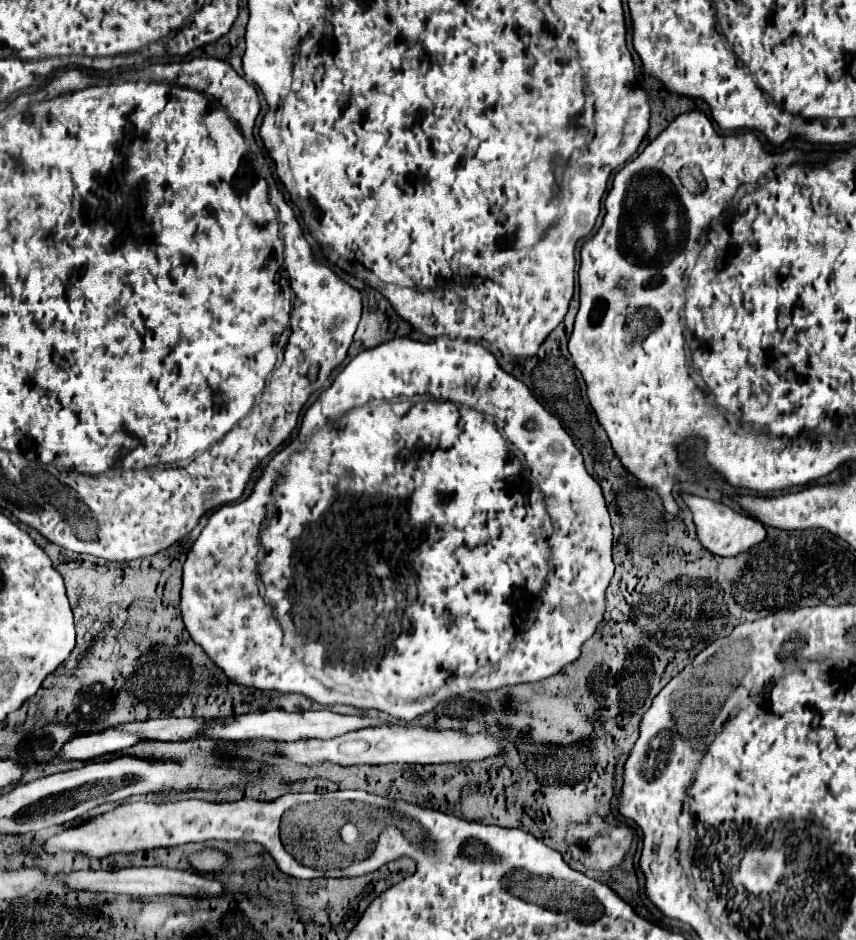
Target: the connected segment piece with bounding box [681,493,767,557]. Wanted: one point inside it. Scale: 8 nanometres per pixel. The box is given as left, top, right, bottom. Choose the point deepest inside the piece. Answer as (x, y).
(725, 532)

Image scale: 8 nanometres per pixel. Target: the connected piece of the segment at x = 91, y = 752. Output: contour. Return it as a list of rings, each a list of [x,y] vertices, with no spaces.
[[[107,731],[107,733],[97,733],[97,735],[85,735],[85,737],[75,737],[71,739],[63,751],[61,751],[61,761],[89,761],[97,759],[107,753],[115,753],[121,749],[127,749],[141,739],[131,733],[117,733],[117,731]]]

